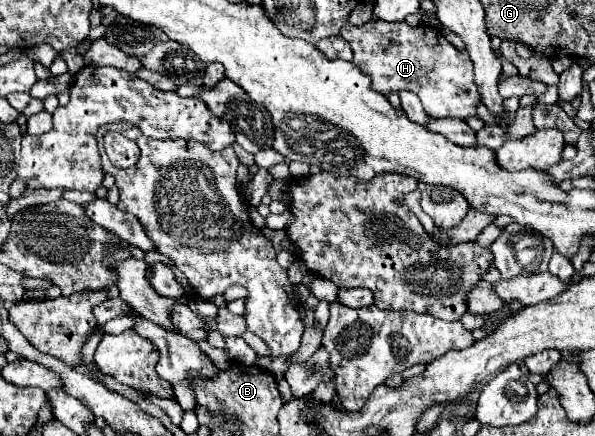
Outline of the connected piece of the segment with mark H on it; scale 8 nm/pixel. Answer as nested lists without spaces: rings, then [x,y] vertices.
[[[369,21],[361,27],[345,23],[339,35],[353,49],[353,65],[371,77],[371,89],[377,93],[413,91],[433,119],[465,119],[477,115],[477,103],[481,99],[473,81],[471,59],[467,59],[465,51],[457,51],[437,29],[429,25],[409,27],[405,21]]]

